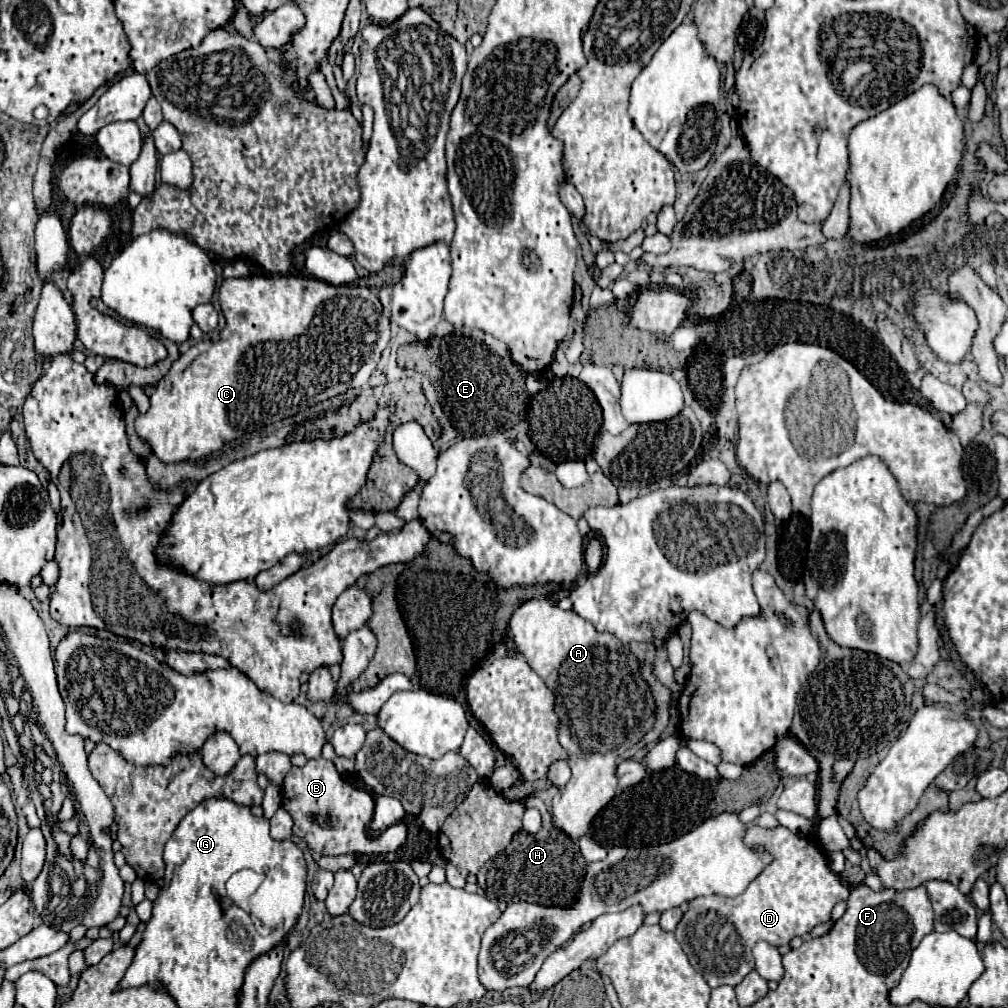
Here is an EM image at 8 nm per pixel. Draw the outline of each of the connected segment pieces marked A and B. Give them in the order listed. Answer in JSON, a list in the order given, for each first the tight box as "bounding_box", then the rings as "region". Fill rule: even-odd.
[{"bounding_box":[509,599,657,839],"region":[[[529,599],[529,601],[525,601],[525,603],[513,613],[513,617],[511,617],[511,621],[509,621],[509,631],[511,631],[513,639],[515,639],[517,649],[527,657],[527,661],[529,661],[529,665],[535,669],[535,673],[539,673],[539,675],[547,681],[547,685],[551,687],[551,691],[555,693],[555,711],[559,713],[559,719],[563,721],[563,729],[559,729],[559,741],[561,741],[561,745],[563,745],[563,747],[567,749],[567,753],[569,753],[569,767],[571,767],[573,777],[571,777],[571,781],[553,797],[551,815],[553,815],[553,825],[555,825],[555,827],[563,829],[571,839],[579,839],[581,835],[587,833],[587,829],[589,829],[593,817],[595,817],[595,815],[617,795],[617,791],[619,791],[619,783],[617,783],[617,757],[623,755],[625,751],[629,751],[629,749],[631,749],[633,745],[637,745],[639,741],[643,741],[643,737],[645,737],[645,735],[653,729],[653,725],[655,725],[655,721],[657,721],[657,703],[655,703],[653,691],[651,691],[651,687],[647,685],[647,681],[641,677],[641,663],[639,663],[639,659],[631,653],[631,649],[629,649],[627,643],[623,645],[613,633],[599,633],[587,619],[579,617],[575,611],[563,611],[563,609],[559,609],[551,599]]]},{"bounding_box":[283,759,407,855],"region":[[[321,759],[309,761],[305,767],[291,767],[283,781],[283,807],[295,821],[293,835],[307,841],[309,849],[319,855],[345,855],[345,853],[391,853],[397,851],[407,837],[403,823],[387,827],[379,837],[369,837],[369,823],[373,821],[375,801],[367,791],[351,787],[341,779],[333,763]],[[331,817],[331,819],[323,819]]]}]

